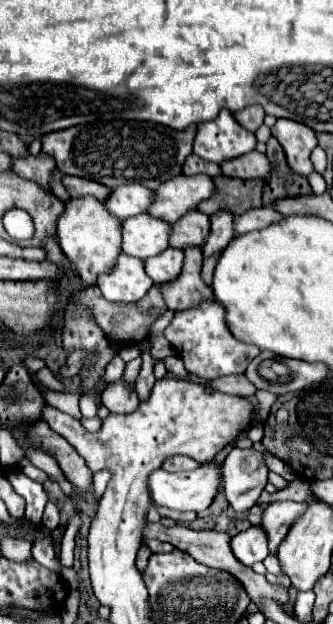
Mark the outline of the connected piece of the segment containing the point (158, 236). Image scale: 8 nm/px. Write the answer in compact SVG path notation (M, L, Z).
M147 213L121 221L123 231L123 253L139 259L149 259L169 247L169 223L155 219Z

